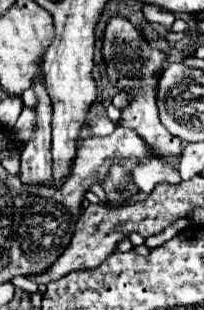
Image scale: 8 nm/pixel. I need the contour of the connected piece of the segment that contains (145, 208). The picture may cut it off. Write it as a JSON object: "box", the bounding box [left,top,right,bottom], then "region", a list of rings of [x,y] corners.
{"box":[29,199,173,285],"region":[[[145,199],[145,201],[135,203],[135,205],[127,205],[127,207],[121,207],[121,209],[109,209],[109,207],[103,205],[103,203],[99,203],[99,205],[89,205],[89,207],[81,213],[79,223],[75,225],[73,239],[71,239],[69,247],[63,251],[63,257],[59,257],[47,271],[37,273],[37,275],[31,275],[29,279],[35,281],[35,283],[39,283],[39,285],[41,285],[41,283],[47,285],[49,281],[57,281],[59,277],[69,275],[71,271],[81,271],[81,269],[99,267],[99,265],[115,251],[115,245],[117,245],[123,237],[129,237],[133,231],[137,231],[137,233],[143,235],[143,237],[149,237],[149,235],[161,233],[167,225],[173,223],[173,221],[153,221],[153,215],[159,215],[159,217],[161,217],[161,205],[159,205],[159,211],[153,213],[153,201],[151,201],[151,199]]]}

